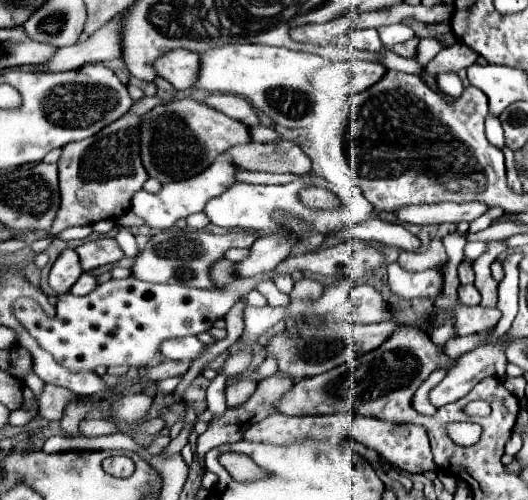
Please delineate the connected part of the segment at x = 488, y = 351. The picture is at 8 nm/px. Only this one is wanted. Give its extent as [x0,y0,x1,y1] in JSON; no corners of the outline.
[429,345,507,407]

